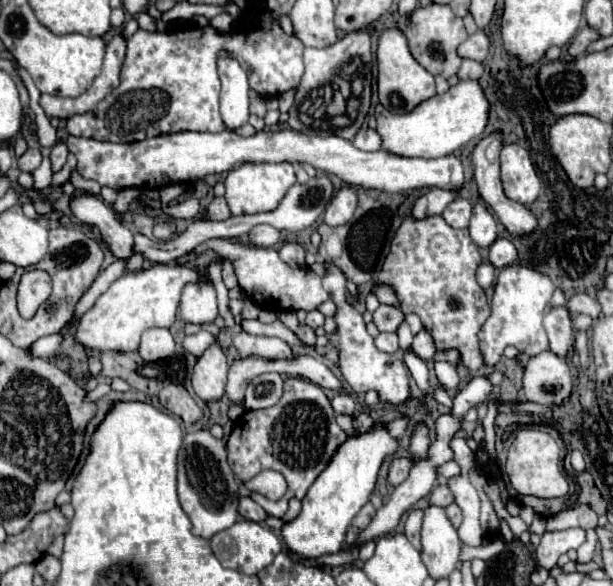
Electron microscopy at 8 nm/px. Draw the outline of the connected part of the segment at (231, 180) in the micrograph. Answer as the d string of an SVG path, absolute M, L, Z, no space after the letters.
M289 162L281 164L241 164L233 168L225 178L225 200L233 216L271 212L283 200L287 190L295 184L295 170Z

